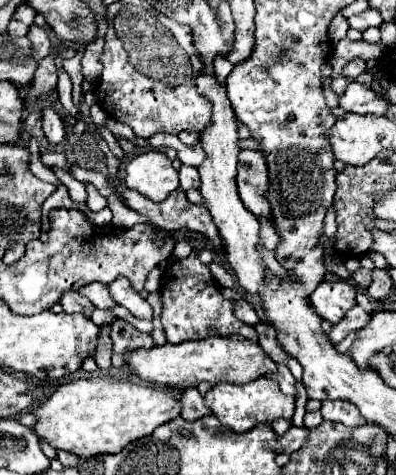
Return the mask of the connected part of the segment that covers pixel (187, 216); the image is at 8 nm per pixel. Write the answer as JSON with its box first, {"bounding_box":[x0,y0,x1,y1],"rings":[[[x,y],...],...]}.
{"bounding_box":[116,185,220,247],"rings":[[[124,185],[116,187],[118,195],[122,197],[122,201],[138,211],[140,215],[148,217],[150,223],[158,229],[166,229],[166,231],[178,231],[178,229],[192,229],[192,231],[200,231],[206,237],[210,237],[214,241],[216,247],[220,247],[220,237],[218,237],[218,229],[214,227],[214,221],[210,219],[210,213],[204,207],[192,205],[186,199],[186,193],[182,189],[172,191],[164,201],[154,203],[148,201],[144,195],[140,195],[138,191],[126,189]]]}

